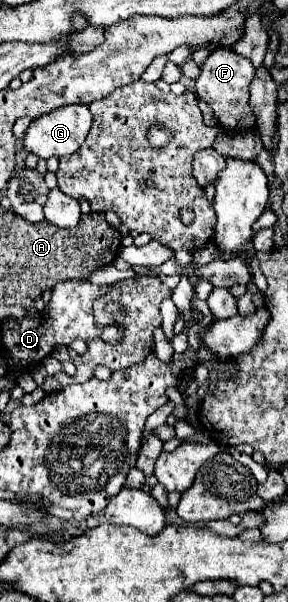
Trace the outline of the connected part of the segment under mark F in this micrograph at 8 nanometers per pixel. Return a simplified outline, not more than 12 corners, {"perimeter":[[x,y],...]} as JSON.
{"perimeter":[[216,48],[196,92],[226,132],[254,130],[248,104],[256,68]]}

